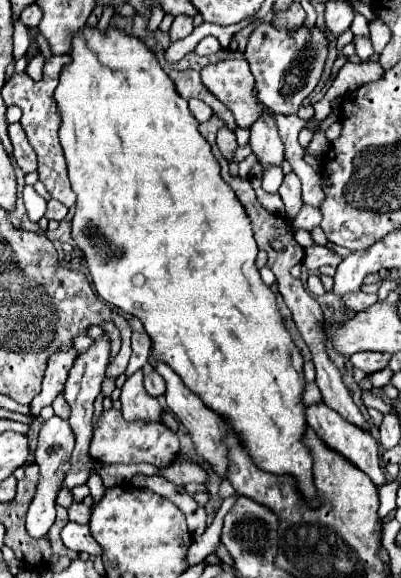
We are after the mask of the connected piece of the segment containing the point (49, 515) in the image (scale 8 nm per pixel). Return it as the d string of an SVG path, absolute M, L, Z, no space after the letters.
M53 416L51 420L47 420L43 424L43 428L39 432L39 446L37 446L35 458L33 458L41 468L41 480L37 486L37 494L27 512L27 532L35 538L45 536L47 530L51 528L51 524L55 522L55 500L63 486L63 476L69 470L69 456L73 452L73 446L75 446L75 432L71 430L69 420Z

